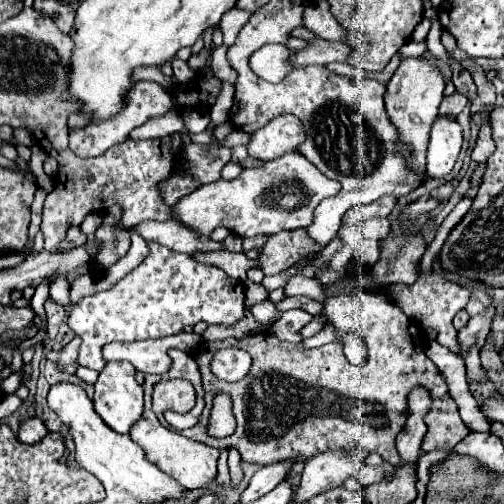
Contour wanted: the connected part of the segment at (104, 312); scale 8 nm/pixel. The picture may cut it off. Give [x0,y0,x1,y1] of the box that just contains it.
[67,242,245,370]

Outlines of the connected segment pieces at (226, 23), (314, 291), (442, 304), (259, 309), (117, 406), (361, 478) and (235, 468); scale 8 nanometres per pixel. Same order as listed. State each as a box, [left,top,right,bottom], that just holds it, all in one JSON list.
[[221,8,251,46],[283,274,327,302],[355,272,469,354],[251,300,279,322],[95,362,143,434],[355,466,381,486],[229,448,243,488]]

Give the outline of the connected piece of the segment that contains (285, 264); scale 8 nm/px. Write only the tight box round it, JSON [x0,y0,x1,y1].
[259,230,323,274]

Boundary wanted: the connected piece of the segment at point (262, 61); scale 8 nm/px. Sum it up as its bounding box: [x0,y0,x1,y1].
[249,44,293,80]

